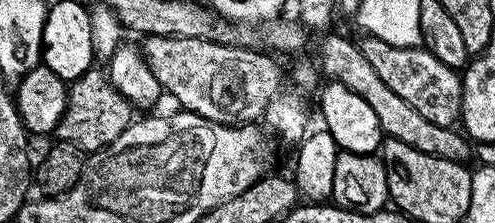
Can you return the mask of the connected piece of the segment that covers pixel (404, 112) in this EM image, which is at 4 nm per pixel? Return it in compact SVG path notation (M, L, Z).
M345 36L327 37L321 44L319 68L324 75L326 72L329 80L338 80L343 86L347 86L347 90L355 90L355 94L359 94L359 98L363 98L363 102L371 106L375 118L379 118L382 133L388 139L407 142L407 146L415 146L415 150L423 150L423 154L431 154L435 158L468 161L468 156L471 156L470 141L456 127L435 125L430 119L423 118L410 103L399 98L399 95L379 78L378 71L371 63L363 58L363 51L357 42L351 42Z

